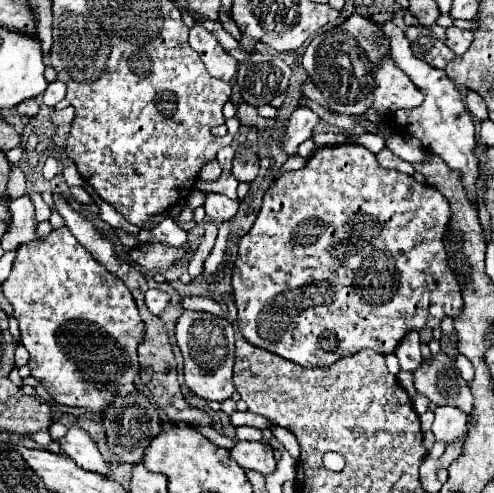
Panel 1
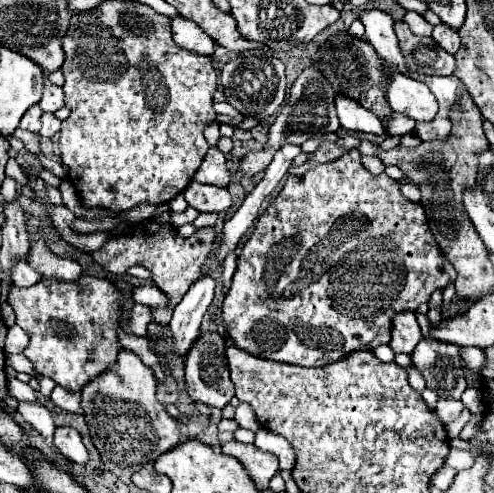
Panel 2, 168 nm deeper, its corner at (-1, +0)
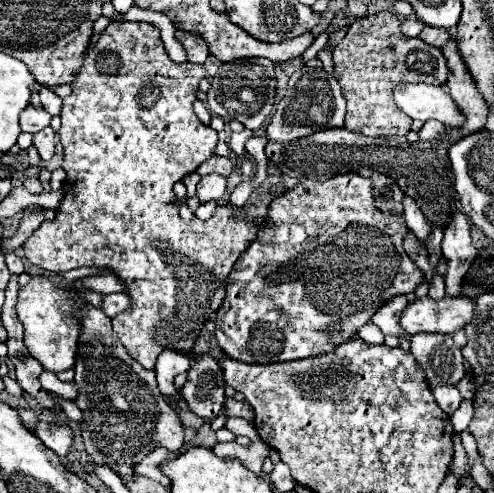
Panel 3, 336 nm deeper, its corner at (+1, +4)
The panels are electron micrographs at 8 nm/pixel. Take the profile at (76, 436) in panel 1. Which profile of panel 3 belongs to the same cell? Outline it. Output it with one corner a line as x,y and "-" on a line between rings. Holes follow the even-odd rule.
36,423
34,427
30,427
32,433
36,433
38,439
42,439
42,443
52,449
58,457
64,457
70,453
72,447
72,433
68,427
64,425
54,425
54,423

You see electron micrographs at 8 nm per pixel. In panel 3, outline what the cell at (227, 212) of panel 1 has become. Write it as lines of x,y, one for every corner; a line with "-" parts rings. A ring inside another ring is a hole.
210,173
210,175
204,175
202,181
198,183
198,193
196,197
206,203
206,201
218,201
222,199
226,191
226,177
218,175
218,173

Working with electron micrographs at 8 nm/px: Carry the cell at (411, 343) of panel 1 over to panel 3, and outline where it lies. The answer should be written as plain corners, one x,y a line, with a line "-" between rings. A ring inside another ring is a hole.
404,295
388,299
388,301
374,313
372,323
378,325
384,335
398,335
398,333
400,333
398,317
400,317
400,313
404,311
404,305
408,305
408,301
406,301

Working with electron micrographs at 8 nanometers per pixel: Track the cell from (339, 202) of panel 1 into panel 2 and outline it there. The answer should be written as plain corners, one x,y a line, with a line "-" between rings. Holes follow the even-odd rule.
350,149
348,153
344,153
342,157
330,161
330,163
316,165
302,177
288,175
276,201
256,221
252,235
244,243
242,255
238,257
236,273
232,277
232,285
224,299
222,317
226,323
228,335
234,339
234,345
256,357
264,357
264,359
272,359
272,361
280,361
280,363
292,363
292,365
302,365
302,367
324,367
324,365
338,361
340,357
346,357
348,353
354,353
360,349
372,351
378,345
390,343
394,315
406,313
406,311
416,311
422,303
428,303
428,299
432,297
434,291
444,289
448,283
454,283
456,281
454,267
440,253
440,247
428,227
428,217
426,217
424,205
420,201
416,201
416,203
408,201
402,195
400,187
402,187
402,183
396,179
390,179
386,173
372,175
368,169
364,169
358,149

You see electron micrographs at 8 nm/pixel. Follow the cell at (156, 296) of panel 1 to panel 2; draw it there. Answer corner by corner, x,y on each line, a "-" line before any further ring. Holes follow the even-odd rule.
134,305
132,313
130,313
130,329
134,331
134,335
144,337
150,319
152,319
152,313
150,313
148,305

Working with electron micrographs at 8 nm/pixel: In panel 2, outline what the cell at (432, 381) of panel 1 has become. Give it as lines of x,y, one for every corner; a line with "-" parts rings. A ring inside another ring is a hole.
422,339
414,353
410,355
414,367
422,373
422,377
426,379
426,387
436,391
438,397
452,397
452,399
460,399
460,395
466,389
466,379
464,379
464,371
462,371
462,361
460,361
460,353
458,353
458,345
452,343
444,343
438,339

